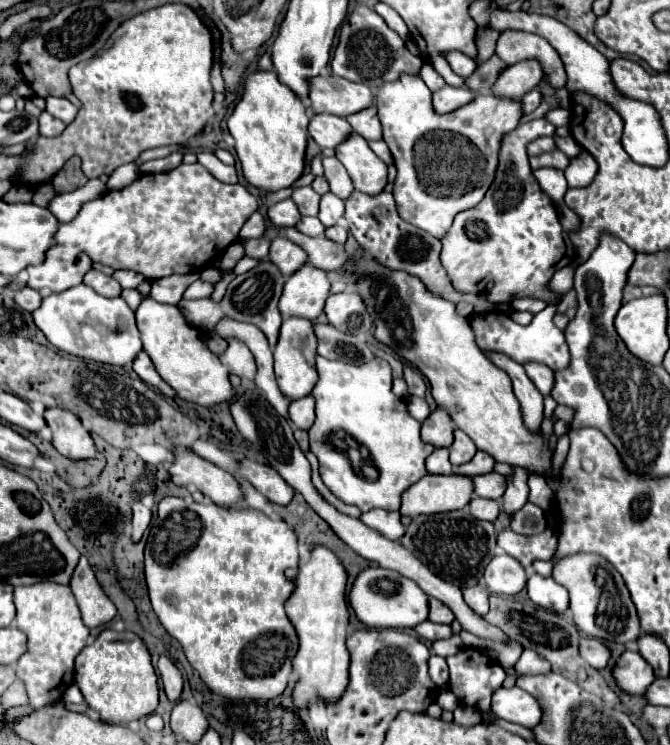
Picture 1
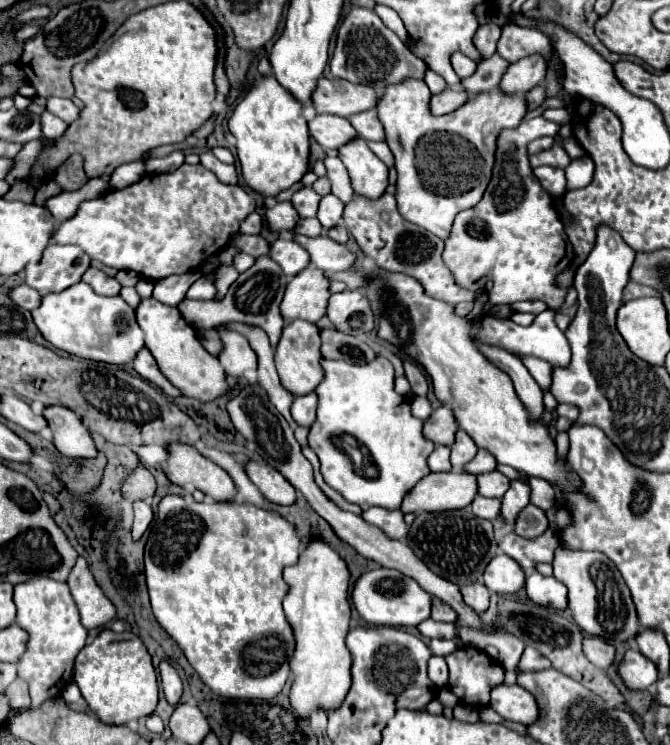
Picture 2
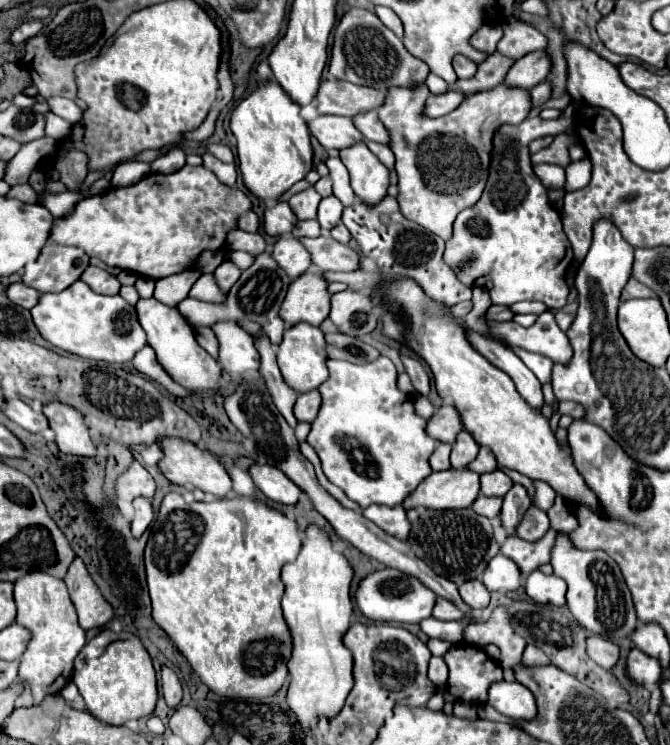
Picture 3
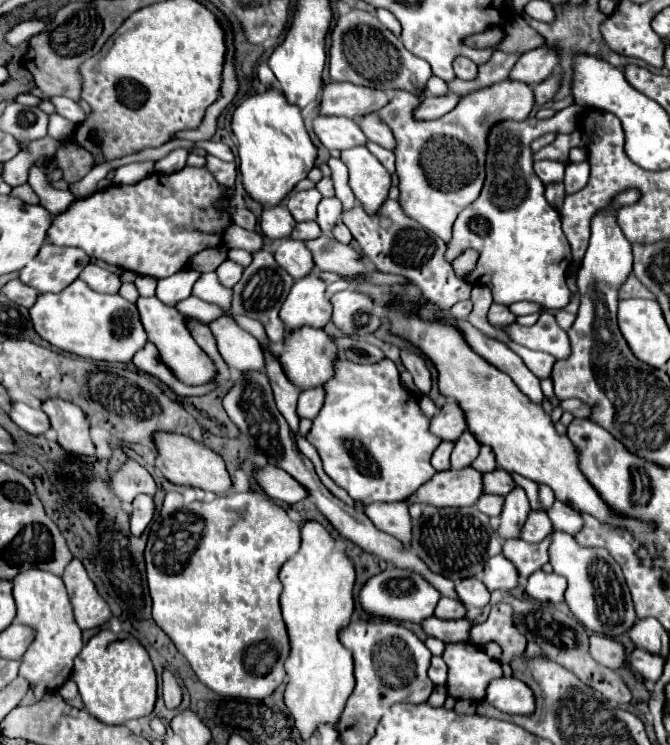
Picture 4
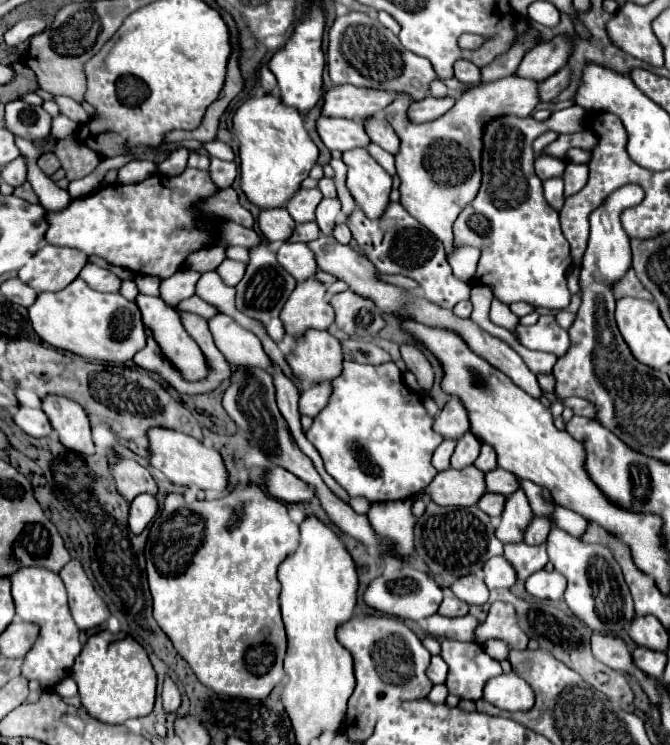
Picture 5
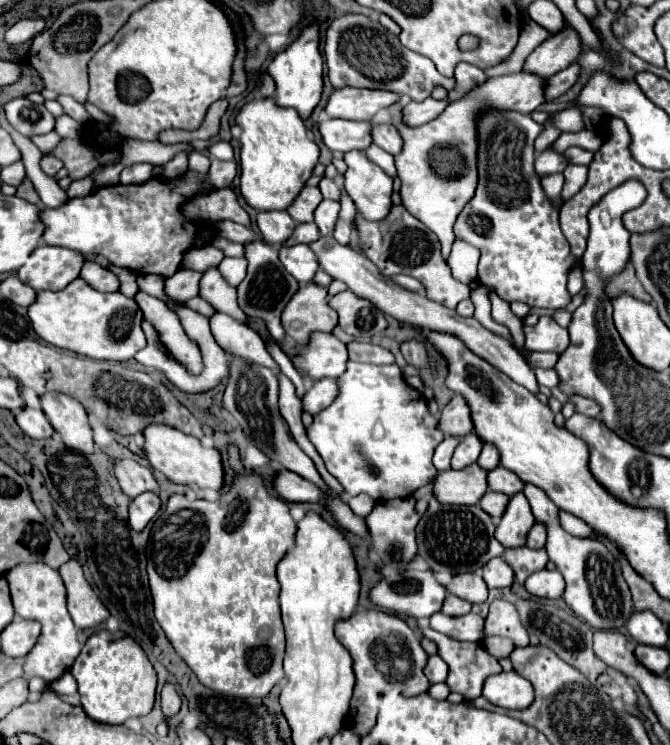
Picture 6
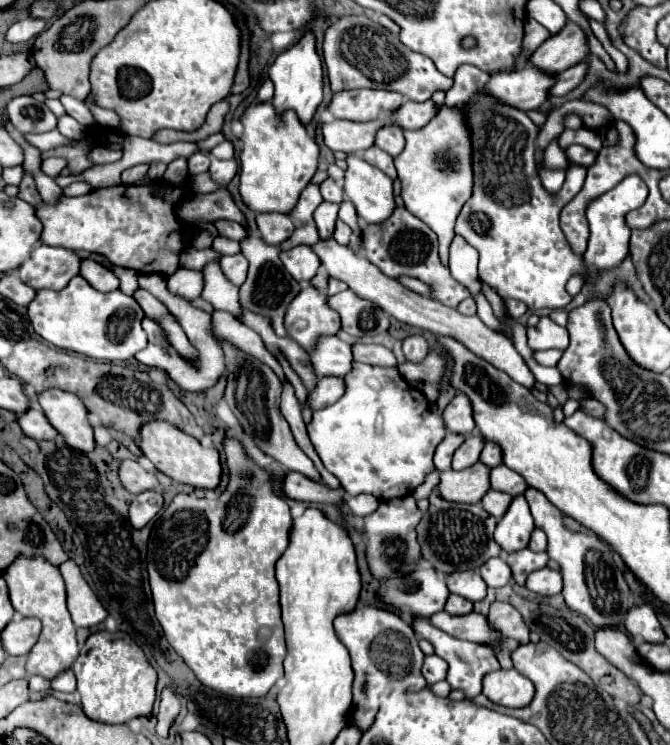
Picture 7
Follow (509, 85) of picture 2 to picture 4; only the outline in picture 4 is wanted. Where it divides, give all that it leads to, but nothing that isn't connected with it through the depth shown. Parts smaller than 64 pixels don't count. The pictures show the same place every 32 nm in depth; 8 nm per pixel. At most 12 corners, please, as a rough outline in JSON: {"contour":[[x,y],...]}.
{"contour":[[542,46],[522,54],[508,80],[536,86],[558,64]]}

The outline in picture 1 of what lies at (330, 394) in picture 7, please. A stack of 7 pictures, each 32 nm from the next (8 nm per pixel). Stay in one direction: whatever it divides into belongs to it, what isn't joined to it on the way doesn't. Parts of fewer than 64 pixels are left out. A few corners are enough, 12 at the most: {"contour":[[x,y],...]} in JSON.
{"contour":[[304,396],[288,408],[294,428],[314,422],[314,398]]}

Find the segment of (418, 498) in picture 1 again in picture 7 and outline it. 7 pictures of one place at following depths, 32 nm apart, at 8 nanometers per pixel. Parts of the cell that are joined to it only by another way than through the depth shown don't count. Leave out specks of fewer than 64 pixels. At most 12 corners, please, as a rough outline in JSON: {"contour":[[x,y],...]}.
{"contour":[[476,462],[446,470],[436,486],[446,502],[476,504],[490,490],[490,470]]}

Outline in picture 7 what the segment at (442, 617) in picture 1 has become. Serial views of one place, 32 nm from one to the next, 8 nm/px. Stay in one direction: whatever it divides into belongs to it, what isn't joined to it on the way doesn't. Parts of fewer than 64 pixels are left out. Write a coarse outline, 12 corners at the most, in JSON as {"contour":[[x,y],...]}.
{"contour":[[456,594],[448,596],[444,612],[456,616],[472,612],[472,602]]}

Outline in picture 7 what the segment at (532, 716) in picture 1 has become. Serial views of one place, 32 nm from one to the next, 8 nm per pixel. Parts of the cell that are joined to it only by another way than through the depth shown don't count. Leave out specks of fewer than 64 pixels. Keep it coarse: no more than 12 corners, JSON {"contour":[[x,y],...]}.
{"contour":[[518,670],[484,676],[482,694],[506,708],[524,708],[534,684]]}

